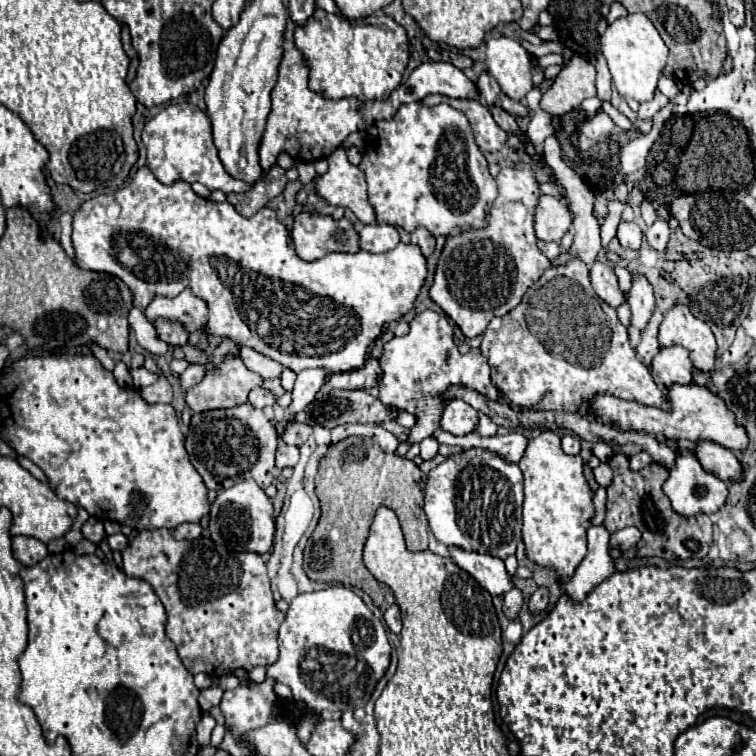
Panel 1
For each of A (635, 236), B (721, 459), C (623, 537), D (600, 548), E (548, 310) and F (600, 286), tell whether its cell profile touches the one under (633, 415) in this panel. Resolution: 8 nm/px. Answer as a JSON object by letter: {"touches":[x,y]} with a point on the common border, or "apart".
{"A":"apart","B":{"touches":[719,444]},"C":"apart","D":"apart","E":{"touches":[634,402]},"F":"apart"}

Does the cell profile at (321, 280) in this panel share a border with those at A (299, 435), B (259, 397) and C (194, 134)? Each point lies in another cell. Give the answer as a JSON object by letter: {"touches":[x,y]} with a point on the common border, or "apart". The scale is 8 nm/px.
{"A":"apart","B":"apart","C":{"touches":[163,182]}}

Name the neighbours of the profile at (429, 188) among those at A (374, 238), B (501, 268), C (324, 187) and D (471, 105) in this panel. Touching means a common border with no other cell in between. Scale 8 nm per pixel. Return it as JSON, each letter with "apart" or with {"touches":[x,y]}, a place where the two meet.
{"A":{"touches":[386,223]},"B":{"touches":[487,214]},"C":{"touches":[367,192]},"D":{"touches":[460,112]}}

